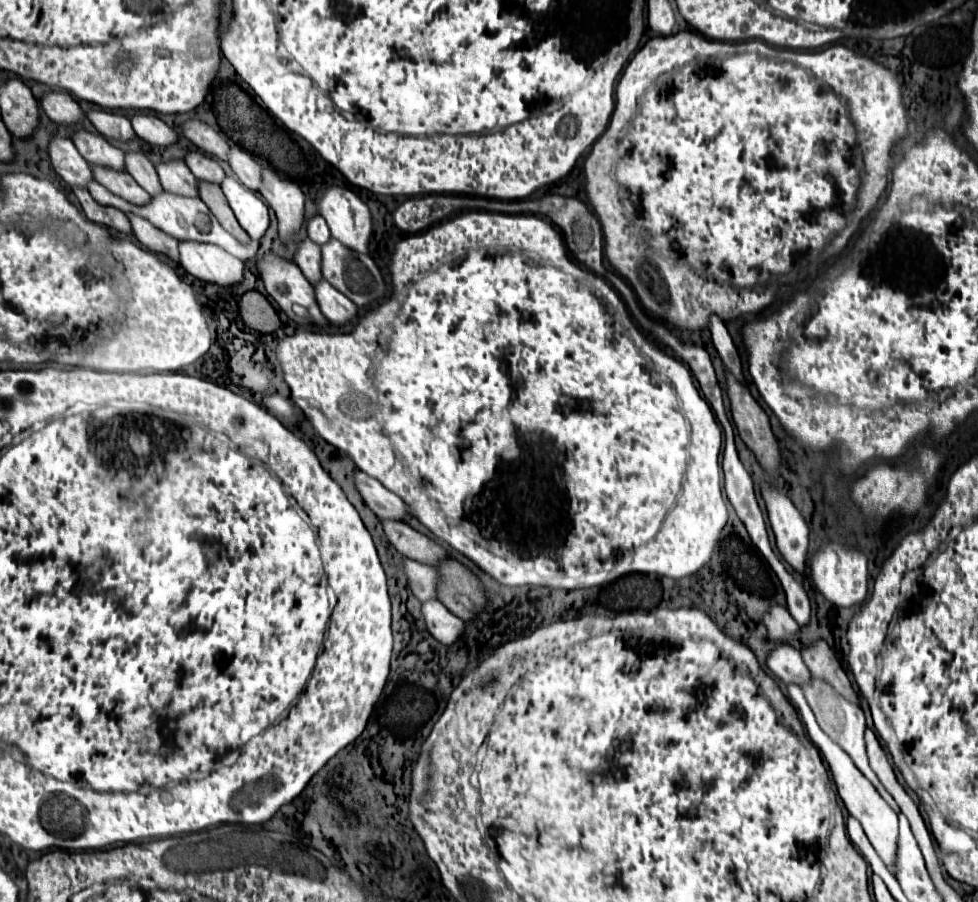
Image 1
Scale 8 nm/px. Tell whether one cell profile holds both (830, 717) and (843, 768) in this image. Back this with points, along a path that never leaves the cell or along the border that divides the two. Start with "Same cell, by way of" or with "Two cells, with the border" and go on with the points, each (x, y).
Two cells, with the border (802, 687), (805, 698), (821, 730), (824, 730), (825, 734), (829, 735), (829, 738), (834, 739), (861, 771)

